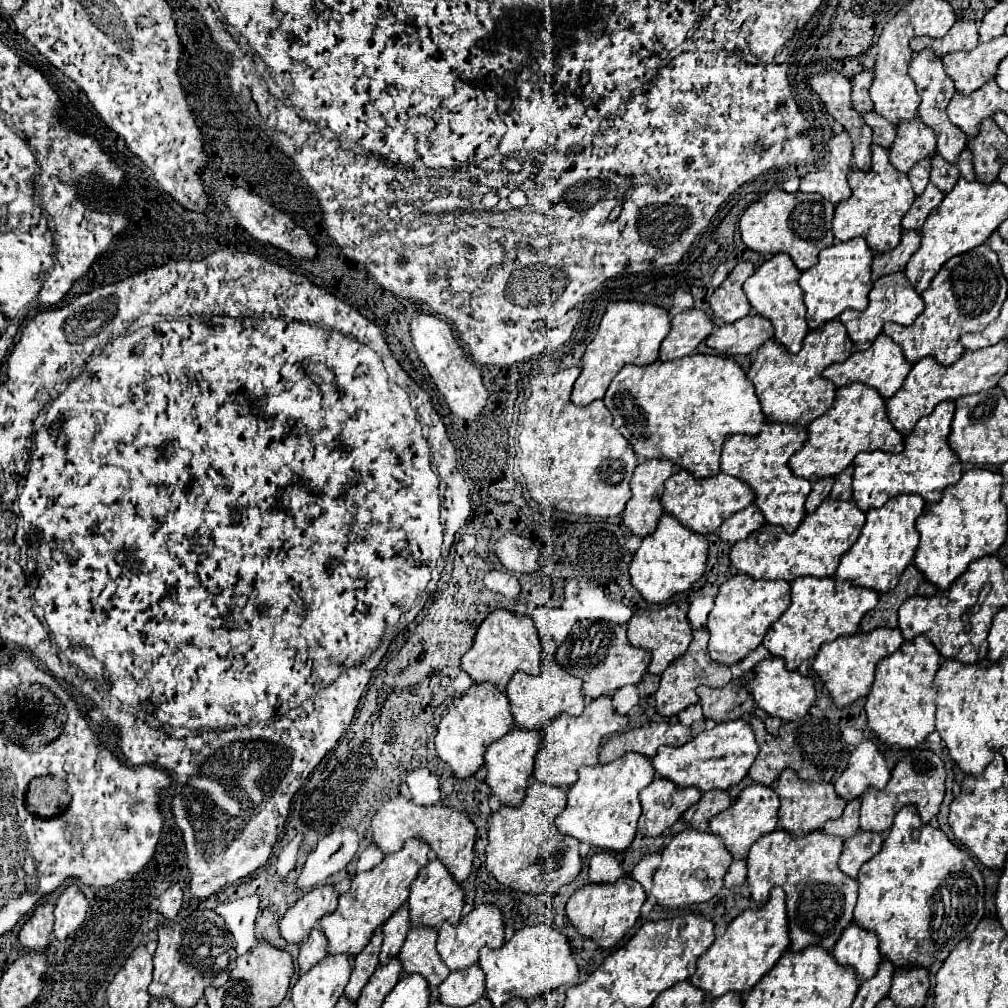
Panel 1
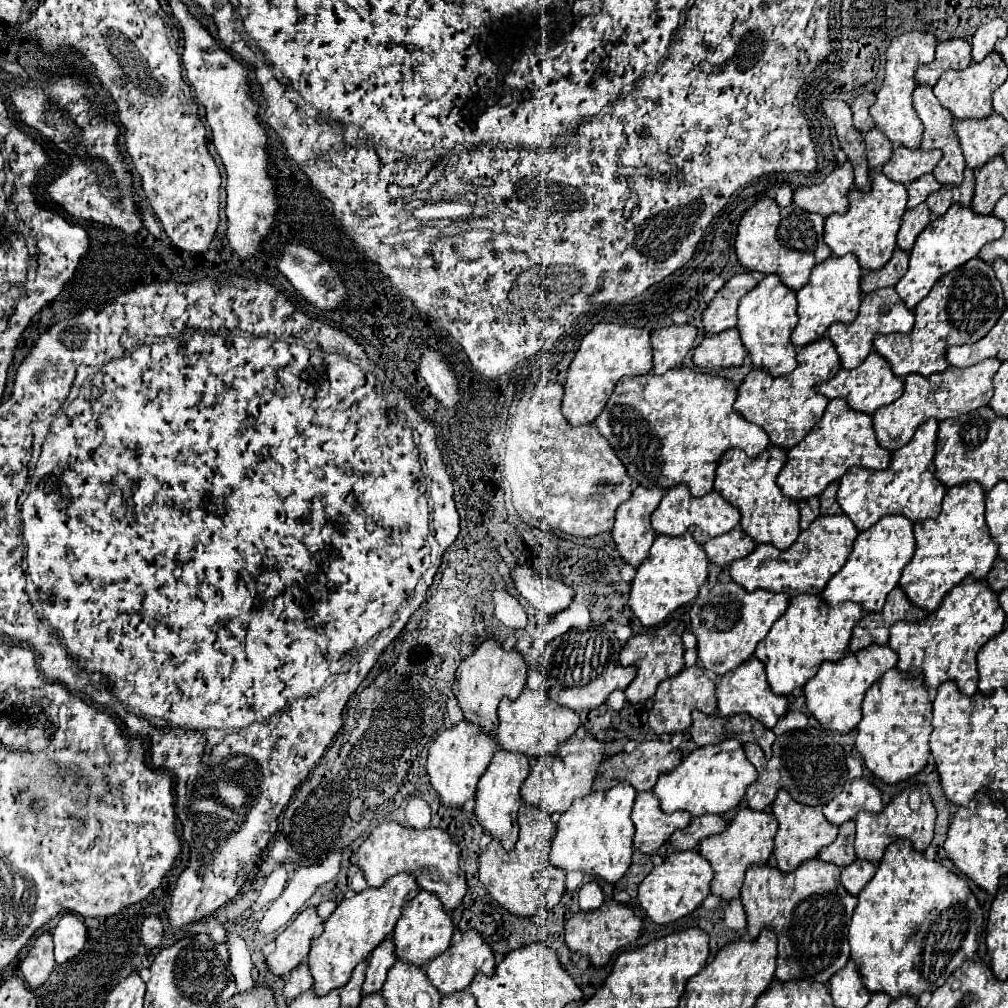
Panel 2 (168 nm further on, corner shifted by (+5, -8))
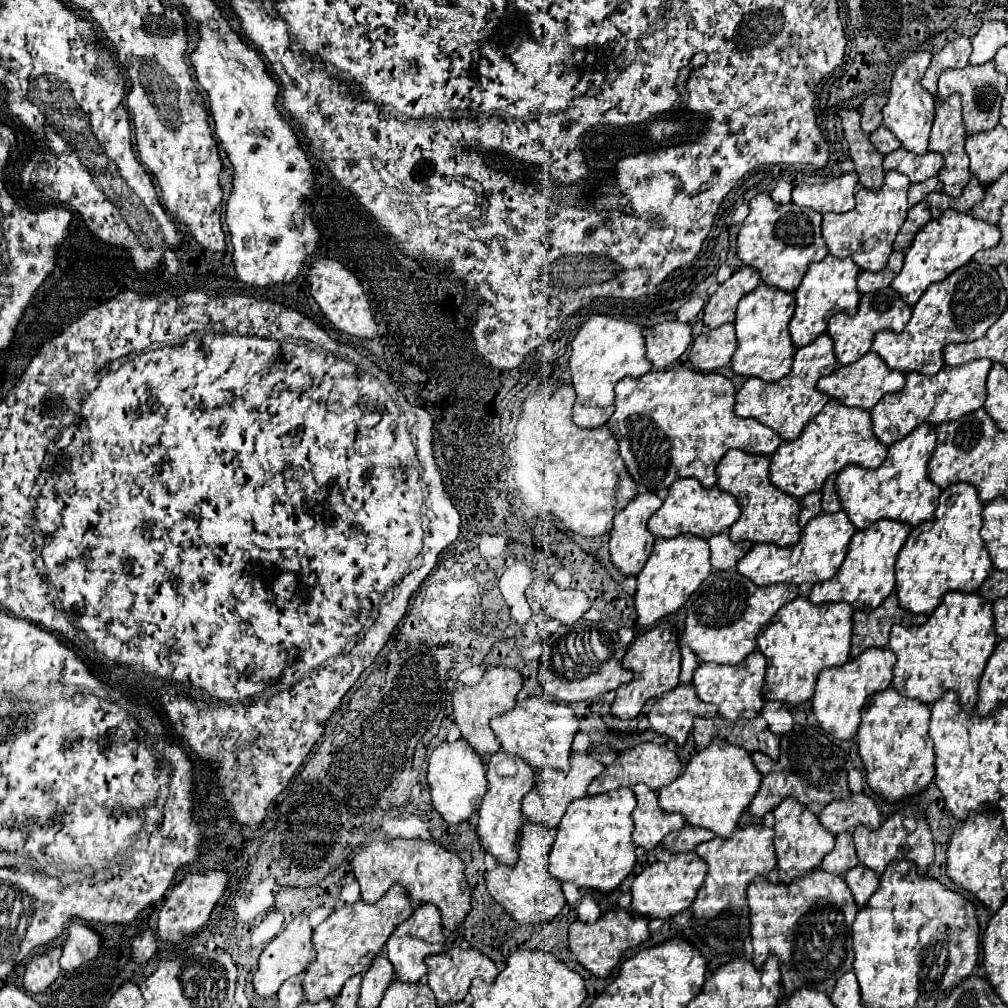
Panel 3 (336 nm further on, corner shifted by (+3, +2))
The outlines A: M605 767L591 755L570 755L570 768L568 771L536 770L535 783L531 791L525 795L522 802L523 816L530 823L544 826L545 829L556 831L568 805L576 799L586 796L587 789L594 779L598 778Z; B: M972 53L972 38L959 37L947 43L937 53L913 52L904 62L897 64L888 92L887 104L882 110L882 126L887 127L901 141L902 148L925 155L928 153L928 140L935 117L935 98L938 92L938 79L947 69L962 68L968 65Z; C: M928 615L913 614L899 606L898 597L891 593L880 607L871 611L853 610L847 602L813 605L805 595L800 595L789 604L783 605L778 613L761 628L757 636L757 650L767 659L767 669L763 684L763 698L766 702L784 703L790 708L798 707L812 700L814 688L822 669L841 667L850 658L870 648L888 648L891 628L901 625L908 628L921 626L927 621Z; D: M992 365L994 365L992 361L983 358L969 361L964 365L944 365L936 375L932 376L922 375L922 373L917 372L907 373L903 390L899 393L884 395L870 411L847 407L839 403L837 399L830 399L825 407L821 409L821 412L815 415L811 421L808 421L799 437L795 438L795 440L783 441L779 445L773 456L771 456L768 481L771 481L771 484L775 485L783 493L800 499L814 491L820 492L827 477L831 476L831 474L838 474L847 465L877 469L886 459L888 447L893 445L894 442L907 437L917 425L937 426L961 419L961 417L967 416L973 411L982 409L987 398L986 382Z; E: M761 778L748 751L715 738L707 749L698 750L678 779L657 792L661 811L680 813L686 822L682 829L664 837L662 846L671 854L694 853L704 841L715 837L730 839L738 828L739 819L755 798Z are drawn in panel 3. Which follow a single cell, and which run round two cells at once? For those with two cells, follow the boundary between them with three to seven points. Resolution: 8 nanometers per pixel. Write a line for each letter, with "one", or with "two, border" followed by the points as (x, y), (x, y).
A: one
B: two, border (932, 54), (929, 64), (919, 81), (933, 96)
C: two, border (854, 610), (851, 619), (850, 657)
D: two, border (870, 411), (871, 430), (874, 436), (887, 447)
E: two, border (686, 824), (702, 826), (716, 836)

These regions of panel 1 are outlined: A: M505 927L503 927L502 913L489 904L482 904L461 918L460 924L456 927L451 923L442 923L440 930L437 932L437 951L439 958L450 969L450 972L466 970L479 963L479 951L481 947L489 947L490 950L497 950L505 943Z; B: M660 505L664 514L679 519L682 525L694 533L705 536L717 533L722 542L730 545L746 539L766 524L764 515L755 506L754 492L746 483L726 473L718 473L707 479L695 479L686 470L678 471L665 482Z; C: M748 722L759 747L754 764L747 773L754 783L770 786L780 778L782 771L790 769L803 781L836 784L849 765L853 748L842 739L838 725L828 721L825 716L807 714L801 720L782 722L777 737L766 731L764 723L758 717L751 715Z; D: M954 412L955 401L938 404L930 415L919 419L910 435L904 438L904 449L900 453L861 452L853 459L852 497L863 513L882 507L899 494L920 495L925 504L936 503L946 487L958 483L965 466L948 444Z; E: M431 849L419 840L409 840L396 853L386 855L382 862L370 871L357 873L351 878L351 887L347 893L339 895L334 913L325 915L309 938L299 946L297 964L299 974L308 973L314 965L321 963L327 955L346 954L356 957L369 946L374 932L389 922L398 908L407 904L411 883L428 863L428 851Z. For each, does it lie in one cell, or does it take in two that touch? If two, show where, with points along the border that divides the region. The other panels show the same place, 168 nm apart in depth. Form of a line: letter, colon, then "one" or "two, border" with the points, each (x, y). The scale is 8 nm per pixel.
A: one
B: two, border (754, 503), (747, 504), (732, 514), (718, 527), (717, 532)
C: one
D: one
E: two, border (318, 925), (326, 940), (327, 954)

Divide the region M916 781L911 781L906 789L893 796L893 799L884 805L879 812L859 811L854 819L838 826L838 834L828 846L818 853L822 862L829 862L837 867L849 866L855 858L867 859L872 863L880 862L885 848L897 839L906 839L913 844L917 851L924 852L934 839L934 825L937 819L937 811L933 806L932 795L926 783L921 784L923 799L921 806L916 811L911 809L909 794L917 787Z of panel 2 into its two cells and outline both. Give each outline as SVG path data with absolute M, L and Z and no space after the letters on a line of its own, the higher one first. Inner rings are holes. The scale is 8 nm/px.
M911 781L906 789L893 796L893 799L884 805L879 812L859 811L854 818L856 834L854 839L854 851L856 858L867 859L872 863L880 862L885 848L897 839L906 839L913 844L917 851L924 852L934 839L934 825L937 819L937 811L933 806L932 795L926 783L921 784L923 799L921 806L916 811L911 809L909 794L917 787L916 781Z
M854 819L838 826L838 834L828 846L825 846L818 853L822 862L829 862L837 867L849 866L854 863L856 854L854 851L854 839L856 824Z

